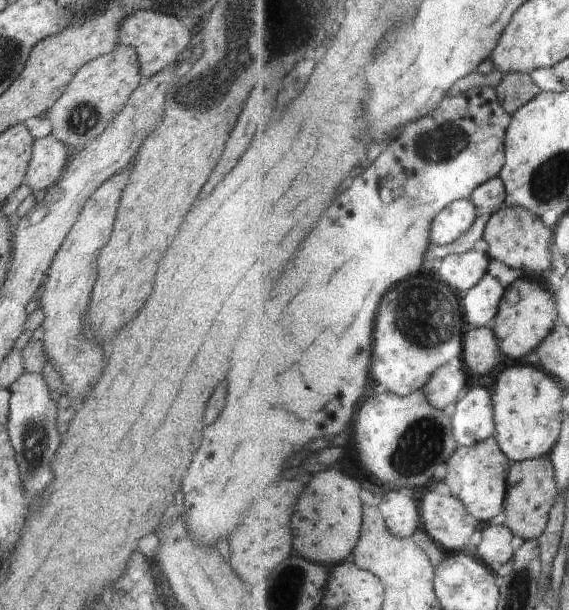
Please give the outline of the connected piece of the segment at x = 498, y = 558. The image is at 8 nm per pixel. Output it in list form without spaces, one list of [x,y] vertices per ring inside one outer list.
[[[506,524],[489,526],[483,532],[482,541],[478,544],[477,557],[496,570],[501,565],[514,560],[513,530]]]

